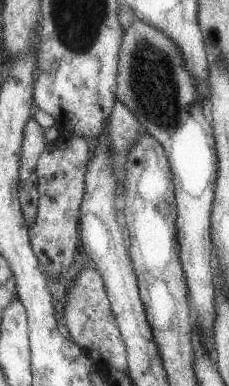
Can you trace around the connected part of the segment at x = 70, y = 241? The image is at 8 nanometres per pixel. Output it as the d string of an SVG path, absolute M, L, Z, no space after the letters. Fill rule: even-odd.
M60 128L61 135L47 141L36 165L37 212L34 224L27 227L29 243L44 272L58 278L72 264L78 242L79 204L84 196L84 175L88 164L88 144L84 138Z

